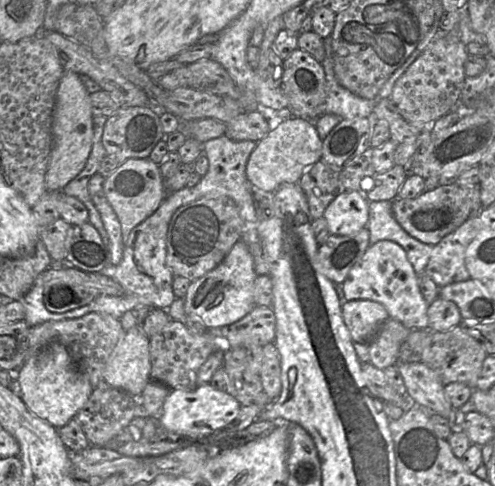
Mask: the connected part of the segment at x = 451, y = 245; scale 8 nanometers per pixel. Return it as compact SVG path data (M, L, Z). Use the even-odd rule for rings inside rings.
M479 216L468 218L433 246L425 272L438 287L470 279L465 252L479 230Z

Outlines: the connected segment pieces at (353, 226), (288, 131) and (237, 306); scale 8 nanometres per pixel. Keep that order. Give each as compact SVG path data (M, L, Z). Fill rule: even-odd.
M342 190L328 205L323 217L331 235L355 234L368 223L369 201L359 191Z
M288 118L270 130L251 153L246 177L254 188L274 193L284 184L298 183L304 172L321 159L322 140L314 122L301 118Z
M239 240L223 261L203 277L191 282L184 297L186 317L199 317L208 330L233 324L256 307L253 286L257 274L247 245Z

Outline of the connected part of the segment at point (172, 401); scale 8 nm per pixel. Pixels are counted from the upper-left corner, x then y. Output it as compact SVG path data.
M209 383L191 389L169 391L158 414L162 425L170 432L190 440L203 440L220 431L238 416L241 404L228 392L214 389Z

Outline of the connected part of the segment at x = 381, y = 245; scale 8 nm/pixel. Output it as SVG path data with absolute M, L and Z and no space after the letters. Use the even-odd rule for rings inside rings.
M381 240L369 245L361 259L351 268L342 283L346 301L371 300L382 304L389 317L409 330L429 329L427 309L417 282L417 273L397 243Z

